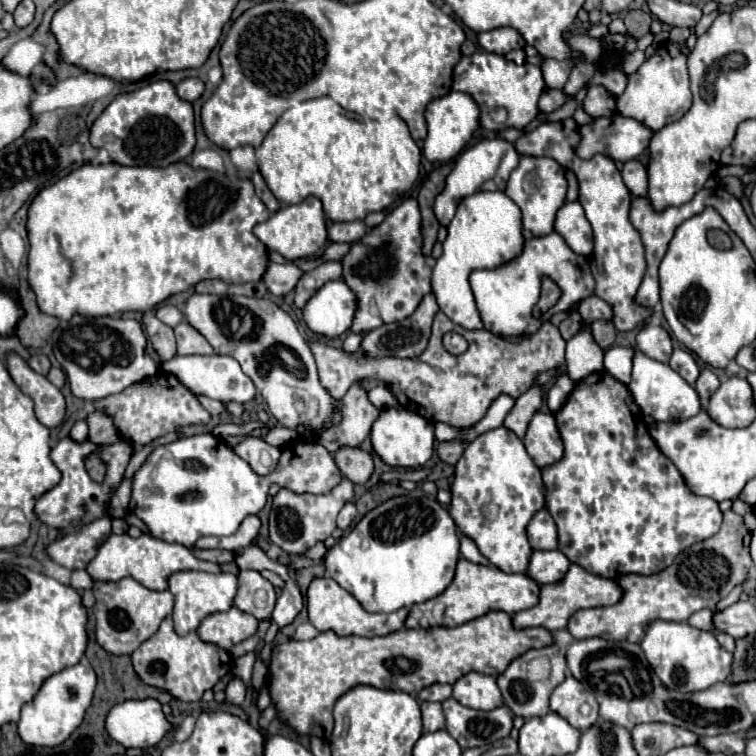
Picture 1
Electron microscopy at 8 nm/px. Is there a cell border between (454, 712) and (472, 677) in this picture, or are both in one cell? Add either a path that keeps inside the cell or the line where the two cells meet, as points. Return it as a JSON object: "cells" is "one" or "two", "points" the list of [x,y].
{"cells":"two","points":[[452,697],[456,698],[463,706],[468,706],[475,710],[491,711],[504,705]]}

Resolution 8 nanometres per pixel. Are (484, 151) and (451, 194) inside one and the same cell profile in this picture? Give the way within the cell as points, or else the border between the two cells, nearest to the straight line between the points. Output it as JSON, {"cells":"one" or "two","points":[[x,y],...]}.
{"cells":"one","points":[[465,167]]}

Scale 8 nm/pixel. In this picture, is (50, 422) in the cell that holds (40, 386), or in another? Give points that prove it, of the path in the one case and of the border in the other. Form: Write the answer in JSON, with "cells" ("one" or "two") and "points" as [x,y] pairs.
{"cells":"one","points":[[39,404]]}

